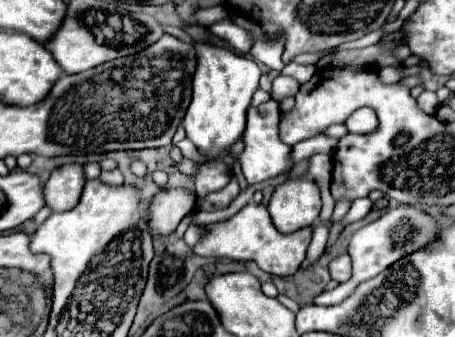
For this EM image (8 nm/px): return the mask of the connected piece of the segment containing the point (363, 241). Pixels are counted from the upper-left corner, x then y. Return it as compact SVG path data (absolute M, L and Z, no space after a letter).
M379 199L379 201L375 201L373 207L381 209L383 215L377 221L373 221L373 223L361 227L357 233L353 233L353 237L349 241L349 257L353 261L351 279L341 283L339 287L335 287L331 291L323 291L321 295L317 295L313 299L315 305L337 305L337 303L341 303L347 295L353 293L353 289L355 289L355 285L359 285L359 281L365 281L365 279L379 275L381 271L385 271L389 265L393 265L401 257L411 255L419 249L425 249L429 243L433 243L439 237L439 227L437 227L435 217L417 209L415 205L389 207L387 199Z

